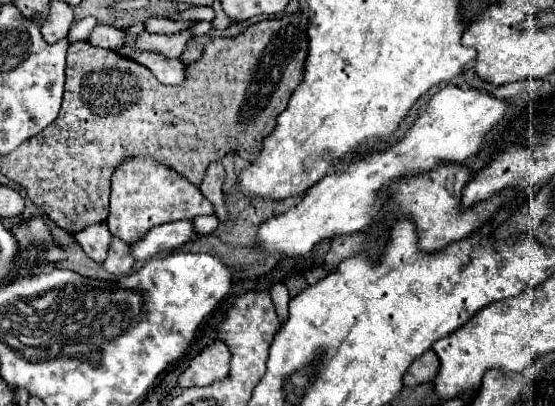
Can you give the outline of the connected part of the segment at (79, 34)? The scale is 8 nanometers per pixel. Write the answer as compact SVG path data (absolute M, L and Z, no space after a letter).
M83 18L79 20L71 30L69 30L69 36L67 36L67 42L73 44L77 40L87 40L87 36L91 34L91 30L97 26L97 22L93 18Z

